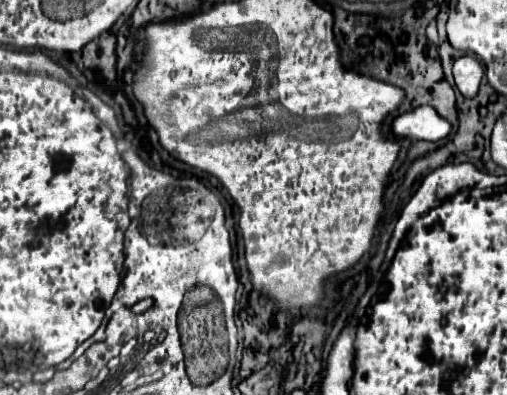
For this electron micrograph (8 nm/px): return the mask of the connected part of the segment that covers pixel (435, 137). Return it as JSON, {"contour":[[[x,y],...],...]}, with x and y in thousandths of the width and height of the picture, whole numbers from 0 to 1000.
{"contour":[[[824,268],[769,309],[777,344],[864,359],[888,339],[888,314],[852,268]]]}

